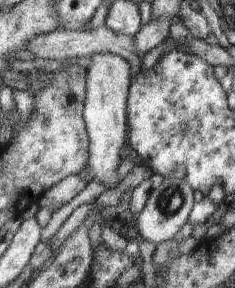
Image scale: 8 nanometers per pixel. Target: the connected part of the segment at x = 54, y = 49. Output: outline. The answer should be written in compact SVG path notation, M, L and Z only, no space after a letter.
M98 26L92 28L91 30L54 30L50 33L45 33L42 35L37 35L35 39L27 46L35 57L40 59L56 59L56 60L68 60L68 58L75 57L87 57L93 53L108 52L112 55L117 55L126 61L128 68L130 69L130 79L140 71L140 59L137 56L137 51L135 50L133 44L133 37L114 33L110 28L106 26Z

